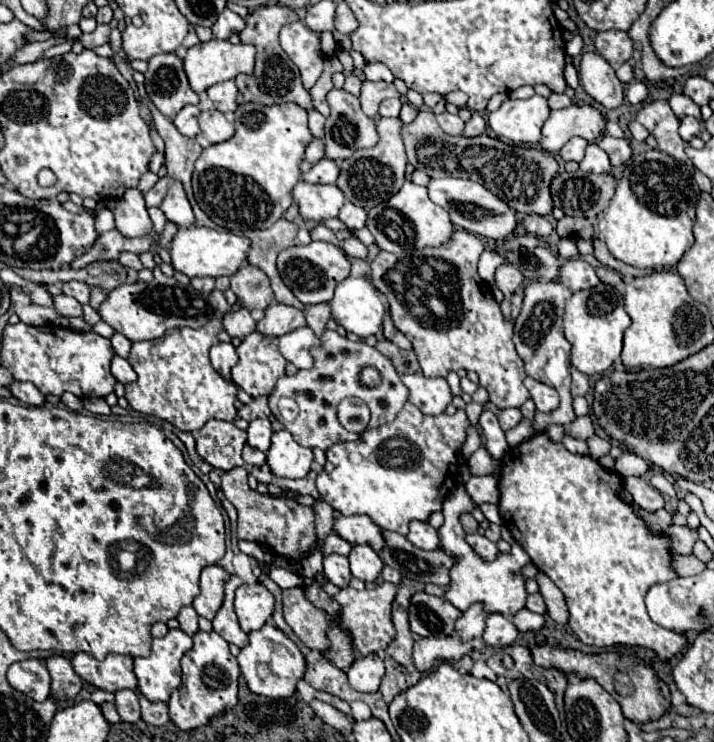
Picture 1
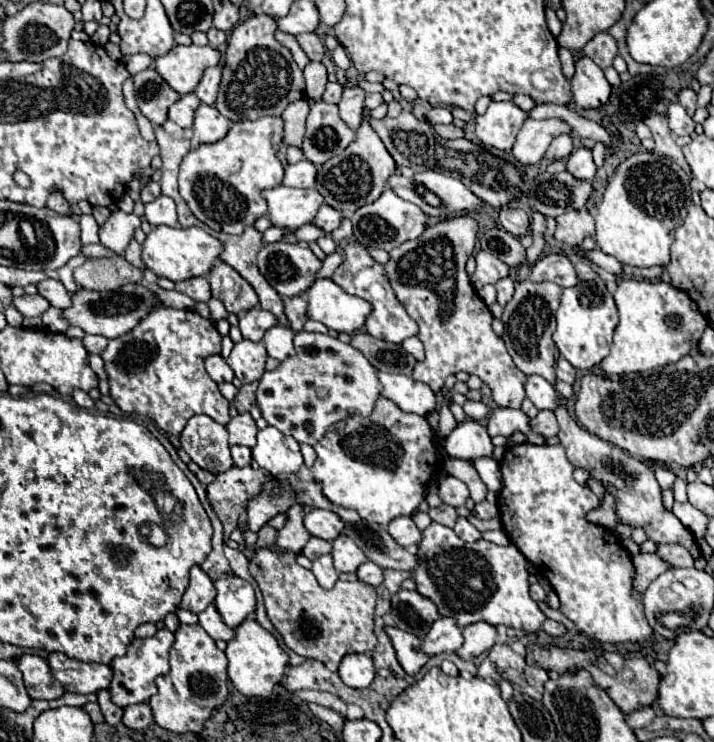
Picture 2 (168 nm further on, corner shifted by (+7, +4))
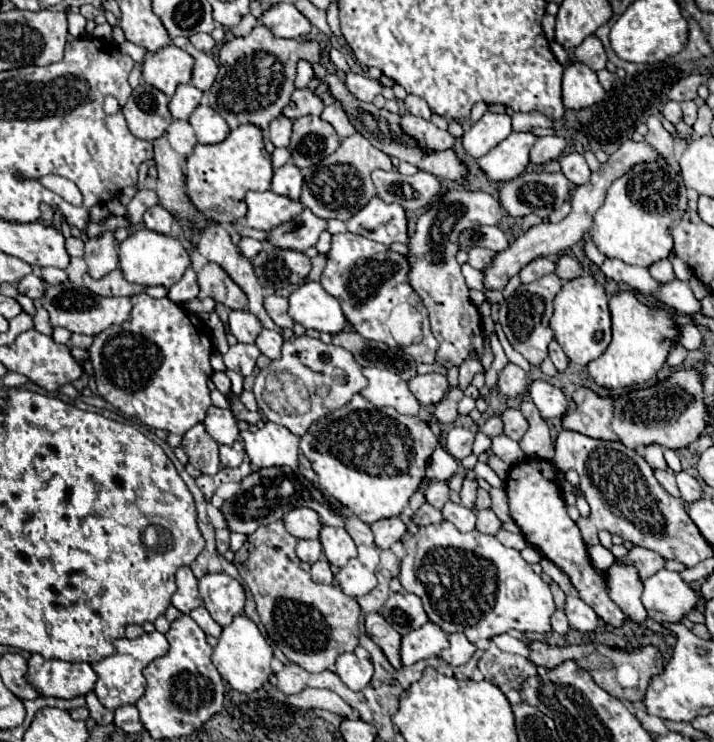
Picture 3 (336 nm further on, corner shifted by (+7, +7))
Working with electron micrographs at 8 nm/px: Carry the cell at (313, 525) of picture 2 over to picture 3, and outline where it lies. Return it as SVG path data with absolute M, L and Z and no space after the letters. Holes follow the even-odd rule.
M299 507L285 513L283 525L285 525L285 531L289 531L289 535L297 539L317 539L319 529L321 529L319 515L307 507Z

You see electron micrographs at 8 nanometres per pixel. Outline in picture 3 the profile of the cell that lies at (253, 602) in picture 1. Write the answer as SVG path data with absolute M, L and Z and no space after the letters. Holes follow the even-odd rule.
M207 573L199 579L203 607L221 625L229 625L235 615L243 613L245 591L233 577L225 573Z

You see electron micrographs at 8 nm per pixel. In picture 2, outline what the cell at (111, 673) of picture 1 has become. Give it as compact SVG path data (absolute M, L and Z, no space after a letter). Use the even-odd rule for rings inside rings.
M49 654L49 666L53 678L57 678L67 692L89 694L109 686L113 668L109 664L85 664L65 654Z

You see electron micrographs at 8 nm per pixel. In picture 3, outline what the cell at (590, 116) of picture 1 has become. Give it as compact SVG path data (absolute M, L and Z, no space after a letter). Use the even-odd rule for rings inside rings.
M511 133L505 141L477 159L479 169L489 181L511 181L529 165L529 149L537 141L531 133Z

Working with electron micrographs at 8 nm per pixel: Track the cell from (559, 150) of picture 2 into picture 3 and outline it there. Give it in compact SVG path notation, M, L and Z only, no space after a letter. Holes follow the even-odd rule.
M557 135L539 137L537 143L535 143L535 145L531 147L531 151L529 151L529 159L531 159L531 163L535 163L535 165L545 165L545 163L549 163L549 161L559 159L563 147L565 147L565 139L563 139L563 137L557 137Z

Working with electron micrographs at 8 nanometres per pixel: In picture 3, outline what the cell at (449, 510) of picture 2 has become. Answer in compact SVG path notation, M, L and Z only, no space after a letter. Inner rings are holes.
M421 505L413 515L411 515L411 521L415 523L415 525L431 525L431 523L441 523L443 521L443 515L441 515L441 511L439 509L435 509L435 507L431 507L431 505Z

